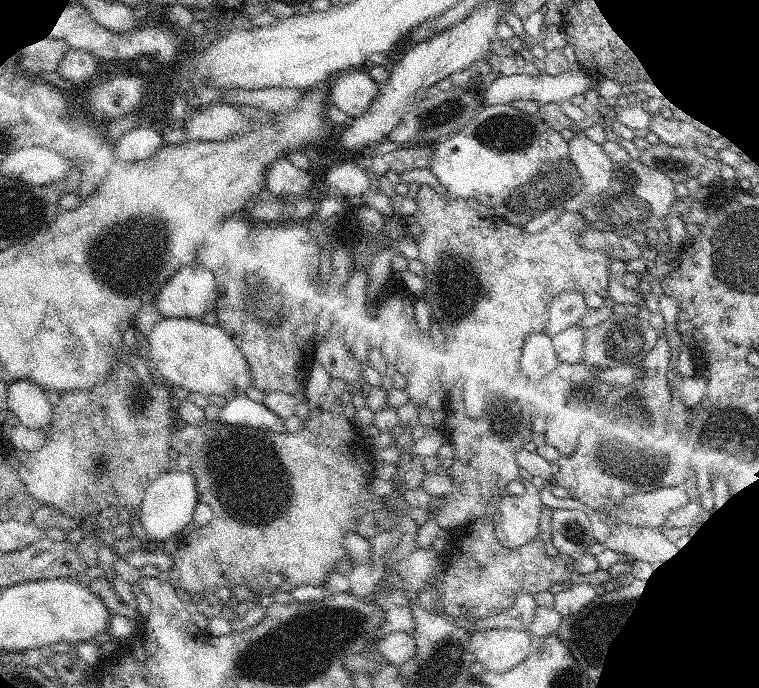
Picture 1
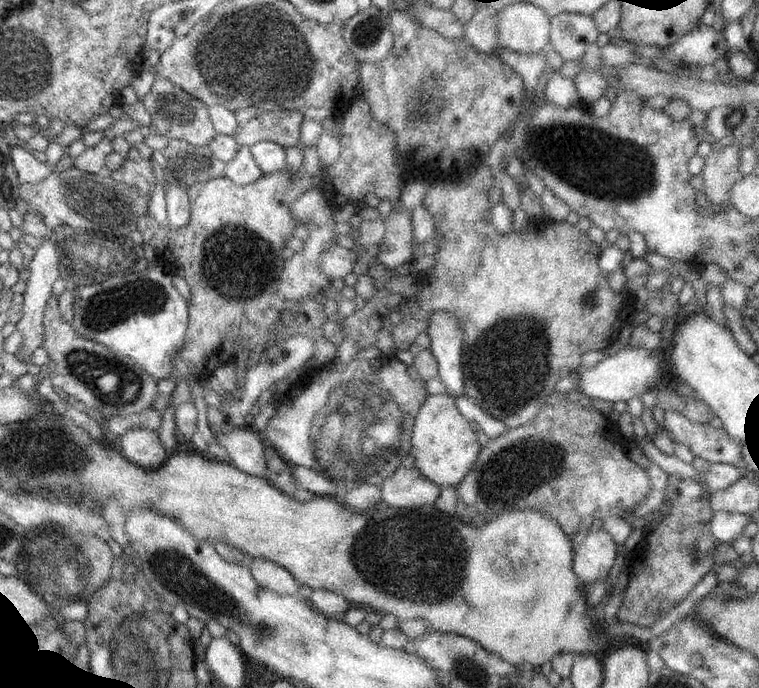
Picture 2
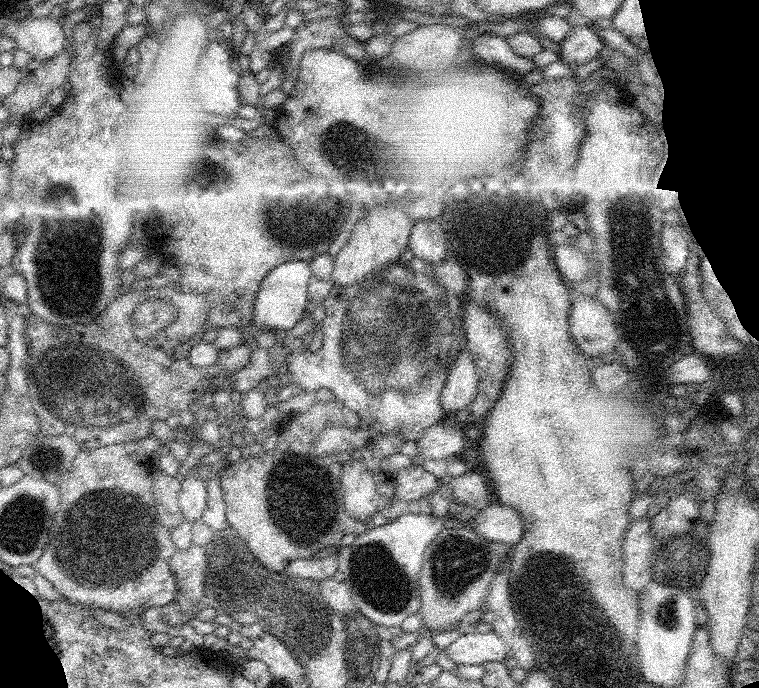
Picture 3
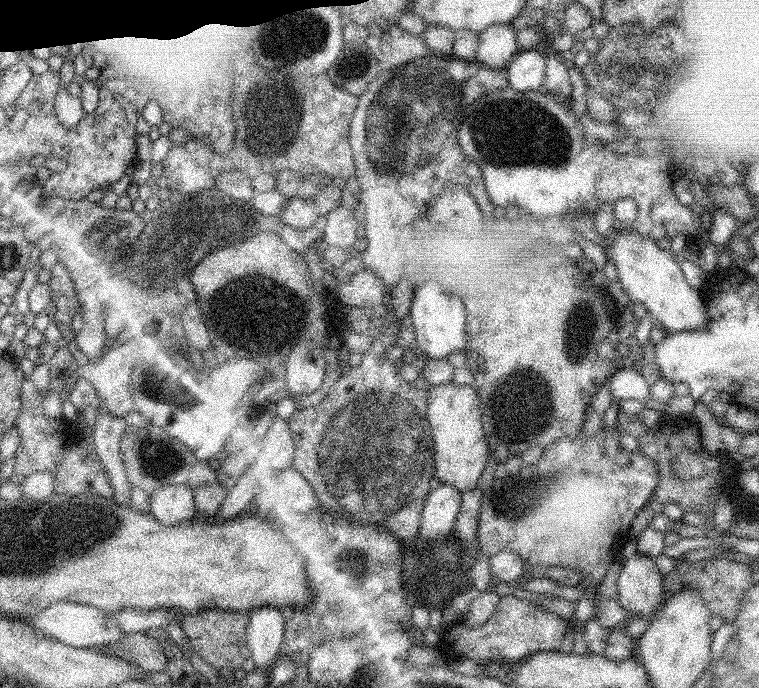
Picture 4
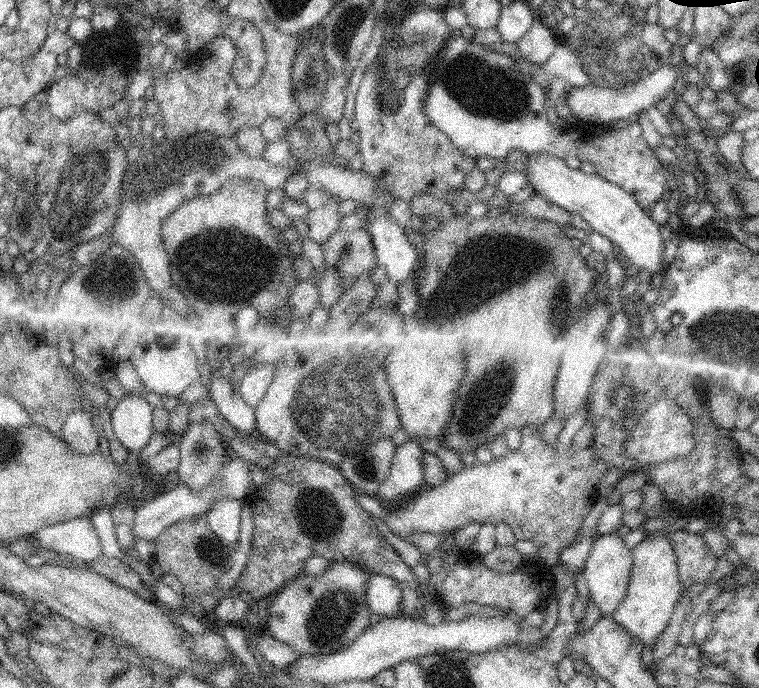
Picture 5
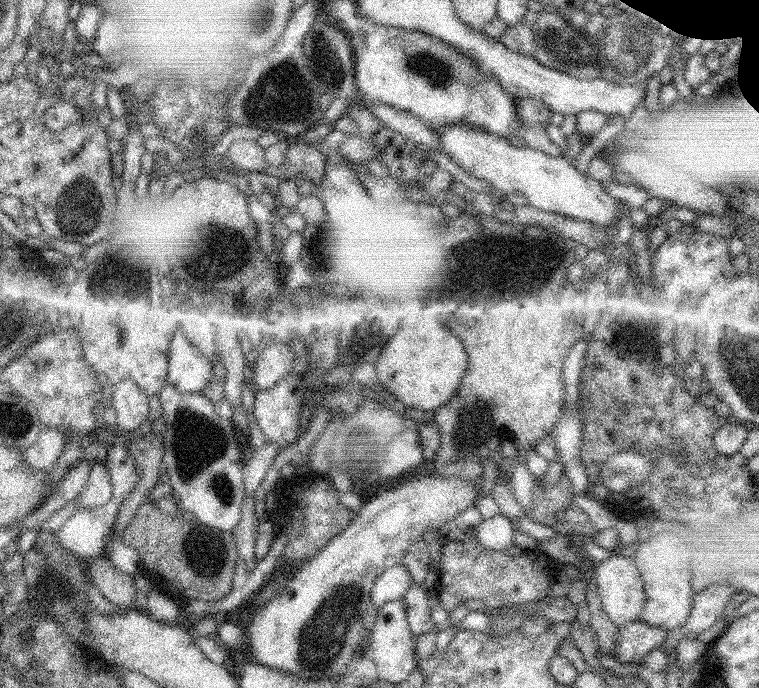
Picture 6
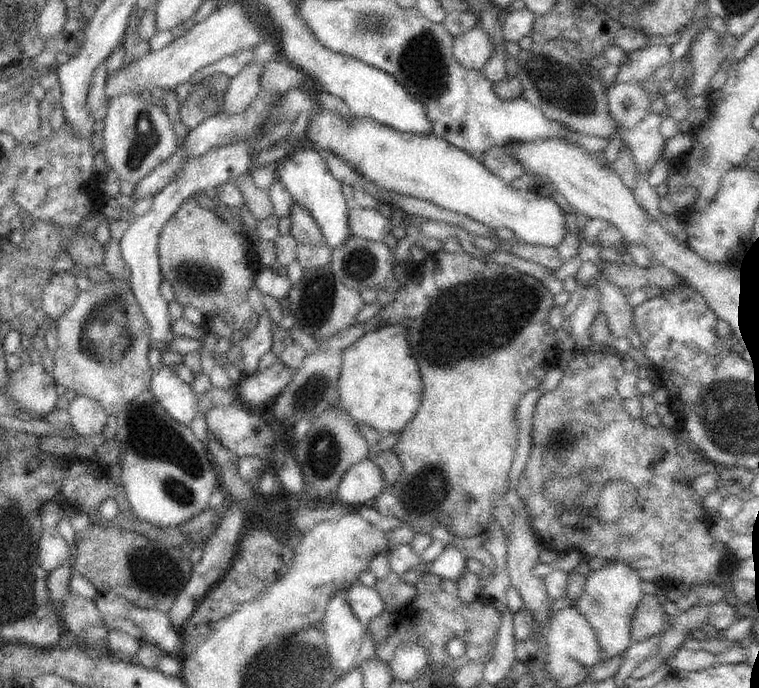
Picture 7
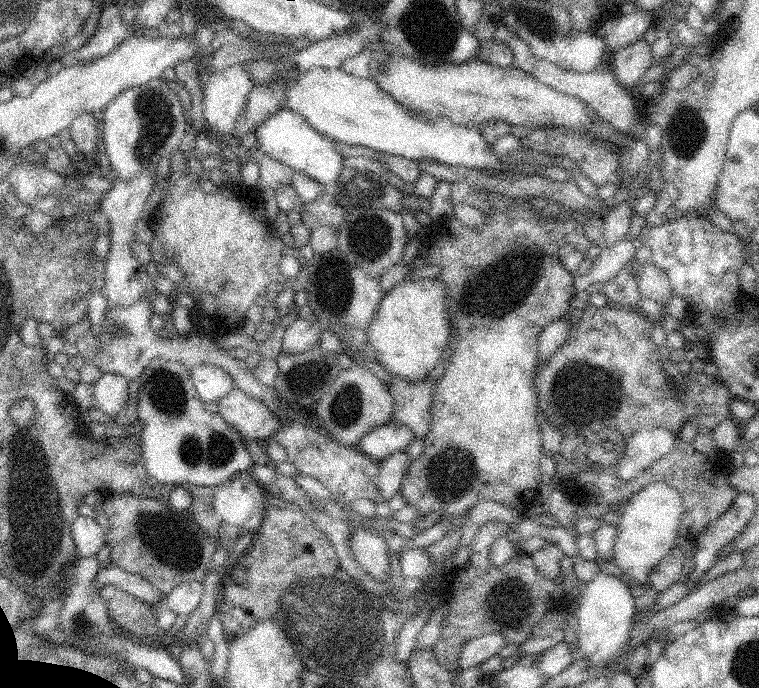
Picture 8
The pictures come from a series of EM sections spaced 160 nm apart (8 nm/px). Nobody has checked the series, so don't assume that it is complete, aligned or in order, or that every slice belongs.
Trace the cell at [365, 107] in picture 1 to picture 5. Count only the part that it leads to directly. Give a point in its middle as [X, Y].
[132, 420]

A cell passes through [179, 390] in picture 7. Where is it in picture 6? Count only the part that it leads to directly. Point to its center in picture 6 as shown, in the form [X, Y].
[191, 371]

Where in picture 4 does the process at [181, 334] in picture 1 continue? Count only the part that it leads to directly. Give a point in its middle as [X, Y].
[461, 448]

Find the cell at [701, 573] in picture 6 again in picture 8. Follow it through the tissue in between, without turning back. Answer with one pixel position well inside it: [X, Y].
[671, 570]

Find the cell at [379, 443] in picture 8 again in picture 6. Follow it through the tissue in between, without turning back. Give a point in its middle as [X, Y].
[404, 452]

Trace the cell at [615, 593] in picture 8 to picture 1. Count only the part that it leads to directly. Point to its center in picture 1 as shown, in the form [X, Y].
[32, 407]

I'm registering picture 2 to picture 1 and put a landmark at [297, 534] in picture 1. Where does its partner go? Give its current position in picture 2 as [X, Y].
[537, 271]

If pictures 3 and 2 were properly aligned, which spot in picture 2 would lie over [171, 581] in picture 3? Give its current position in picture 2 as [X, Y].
[199, 107]

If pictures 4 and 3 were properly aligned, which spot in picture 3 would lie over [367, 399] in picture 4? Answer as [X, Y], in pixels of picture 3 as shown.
[351, 372]

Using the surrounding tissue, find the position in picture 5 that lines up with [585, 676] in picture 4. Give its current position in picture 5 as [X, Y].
[557, 646]

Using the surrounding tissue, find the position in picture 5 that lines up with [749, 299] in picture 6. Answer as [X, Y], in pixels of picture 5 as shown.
[756, 287]

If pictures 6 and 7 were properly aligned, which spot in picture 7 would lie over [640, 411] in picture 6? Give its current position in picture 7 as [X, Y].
[599, 444]

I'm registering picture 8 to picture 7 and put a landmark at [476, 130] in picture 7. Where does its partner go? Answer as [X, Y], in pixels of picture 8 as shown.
[485, 90]

